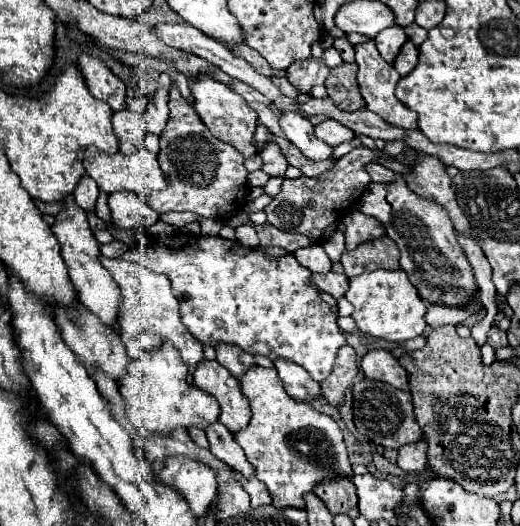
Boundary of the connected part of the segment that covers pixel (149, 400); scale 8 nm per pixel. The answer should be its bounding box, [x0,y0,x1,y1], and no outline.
[119,341,219,433]

